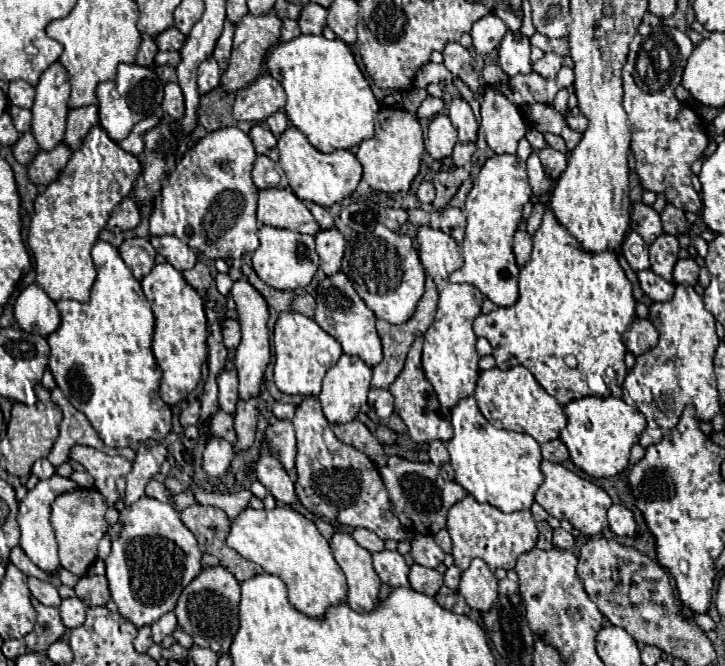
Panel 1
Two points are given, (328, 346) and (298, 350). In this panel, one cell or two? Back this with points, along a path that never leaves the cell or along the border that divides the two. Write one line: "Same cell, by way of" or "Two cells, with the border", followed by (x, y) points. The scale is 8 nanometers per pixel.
Same cell, by way of (316, 347)

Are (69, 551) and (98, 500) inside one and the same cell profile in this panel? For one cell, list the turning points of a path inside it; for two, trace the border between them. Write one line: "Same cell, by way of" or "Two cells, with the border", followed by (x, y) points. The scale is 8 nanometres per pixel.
Same cell, by way of (94, 511)

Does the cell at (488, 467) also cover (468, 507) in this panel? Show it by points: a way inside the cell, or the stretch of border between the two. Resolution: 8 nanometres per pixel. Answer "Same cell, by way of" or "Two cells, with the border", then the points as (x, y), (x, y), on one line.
Two cells, with the border (468, 494), (473, 495), (478, 503), (493, 505), (504, 513), (530, 510)

